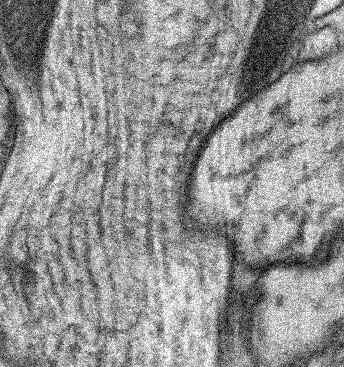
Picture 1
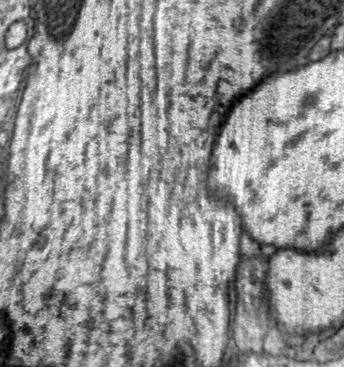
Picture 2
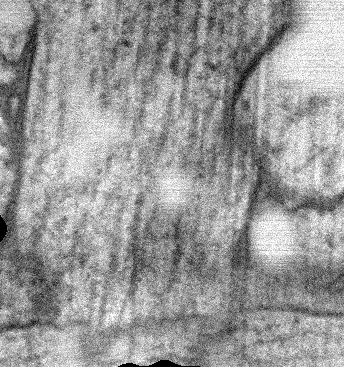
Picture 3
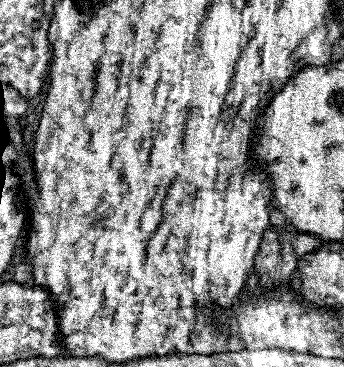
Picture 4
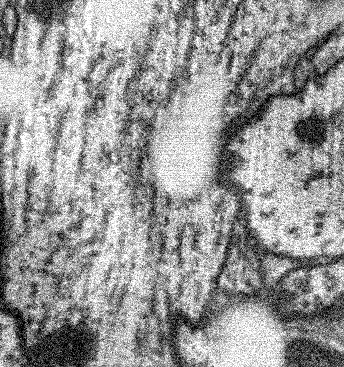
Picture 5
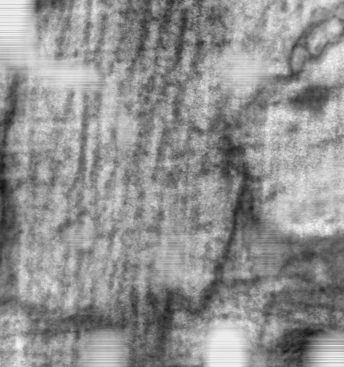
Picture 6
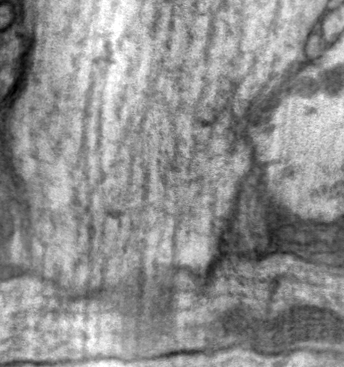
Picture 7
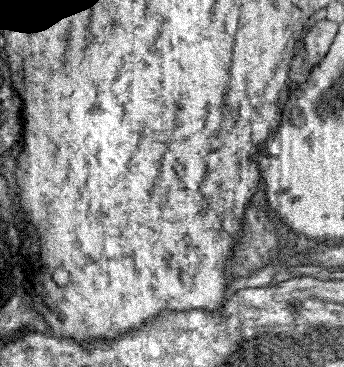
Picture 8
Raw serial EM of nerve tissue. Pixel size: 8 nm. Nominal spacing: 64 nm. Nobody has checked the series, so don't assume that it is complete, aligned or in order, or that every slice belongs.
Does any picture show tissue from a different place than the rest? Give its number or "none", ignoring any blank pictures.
none

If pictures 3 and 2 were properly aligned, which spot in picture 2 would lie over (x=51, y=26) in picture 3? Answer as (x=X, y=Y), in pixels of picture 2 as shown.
(x=44, y=67)

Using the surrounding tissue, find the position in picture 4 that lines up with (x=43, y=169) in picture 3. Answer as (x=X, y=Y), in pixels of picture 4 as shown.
(x=54, y=203)

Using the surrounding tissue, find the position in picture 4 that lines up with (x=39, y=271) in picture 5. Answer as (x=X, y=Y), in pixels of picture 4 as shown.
(x=75, y=244)

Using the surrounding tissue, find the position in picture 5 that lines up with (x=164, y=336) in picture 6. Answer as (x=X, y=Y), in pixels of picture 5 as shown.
(x=164, y=341)

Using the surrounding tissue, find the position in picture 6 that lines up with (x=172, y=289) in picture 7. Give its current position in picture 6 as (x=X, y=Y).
(x=166, y=307)

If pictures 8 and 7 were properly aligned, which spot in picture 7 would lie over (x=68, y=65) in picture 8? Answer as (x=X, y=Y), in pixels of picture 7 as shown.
(x=80, y=11)

